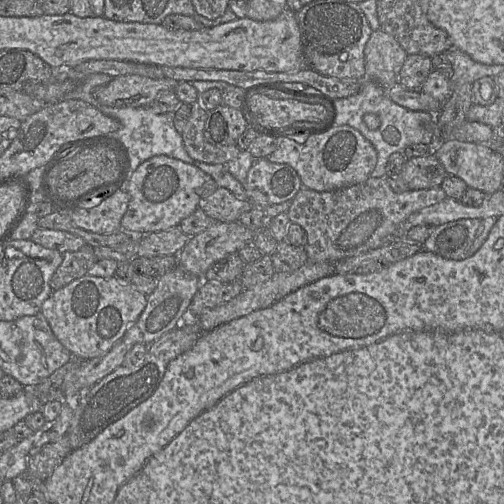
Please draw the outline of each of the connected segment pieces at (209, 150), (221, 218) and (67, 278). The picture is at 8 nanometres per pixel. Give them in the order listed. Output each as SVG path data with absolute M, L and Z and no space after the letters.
M199 100L191 105L191 114L181 133L184 147L194 160L208 164L226 164L236 158L241 149L237 144L215 146L205 139L207 112Z
M218 187L210 195L201 198L198 204L198 208L219 222L239 221L239 217L253 207L250 201L239 199L223 187Z
M85 245L77 252L66 252L63 261L54 272L50 286L56 291L75 279L86 275L89 269L99 260L94 254L94 247Z

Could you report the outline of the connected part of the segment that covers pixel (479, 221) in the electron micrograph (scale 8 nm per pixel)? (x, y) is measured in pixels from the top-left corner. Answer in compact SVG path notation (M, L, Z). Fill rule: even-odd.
M496 216L463 218L440 224L423 242L422 249L446 259L467 259L484 244L497 219Z

